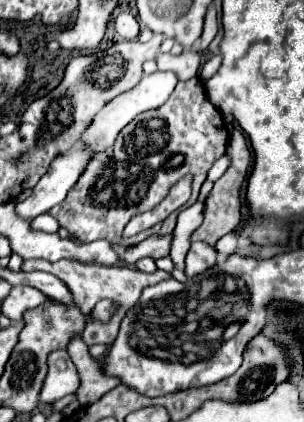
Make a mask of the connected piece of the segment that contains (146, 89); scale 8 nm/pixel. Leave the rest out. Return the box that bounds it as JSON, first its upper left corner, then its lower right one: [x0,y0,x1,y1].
[82,71,178,153]

